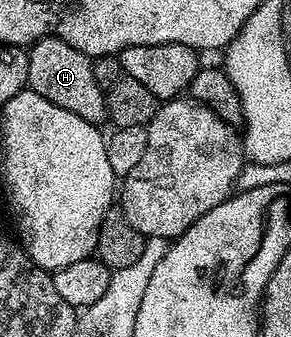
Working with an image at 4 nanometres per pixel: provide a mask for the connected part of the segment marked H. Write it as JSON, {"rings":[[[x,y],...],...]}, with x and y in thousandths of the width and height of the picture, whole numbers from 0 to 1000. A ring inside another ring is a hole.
{"rings":[[[175,107],[100,139],[96,255],[151,285],[151,297],[234,320],[234,332],[261,332],[261,344],[282,344],[289,356],[326,368],[368,359],[364,285],[344,249],[330,249],[330,226],[316,226],[313,163],[247,142],[247,131],[220,119]]]}

